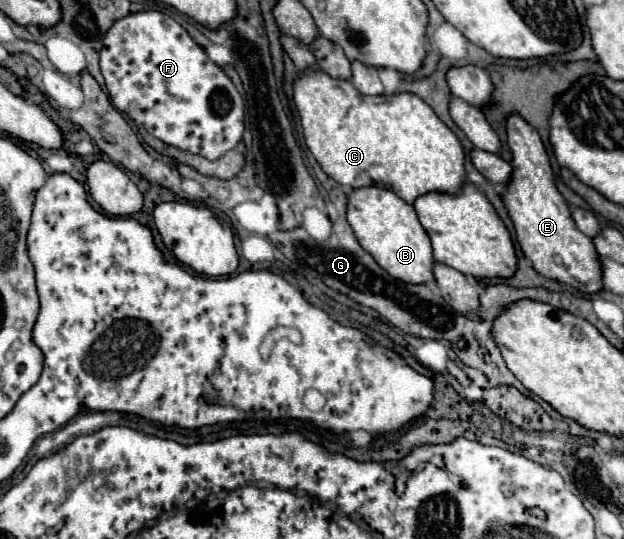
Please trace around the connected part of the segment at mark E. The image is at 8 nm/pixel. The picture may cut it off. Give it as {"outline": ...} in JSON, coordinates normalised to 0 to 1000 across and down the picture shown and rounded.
{"outline":[[[817,212],[811,219],[811,260],[821,278],[821,323],[808,349],[804,375],[824,412],[830,456],[869,512],[891,516],[894,523],[913,527],[942,545],[955,545],[965,534],[965,519],[952,449],[933,434],[913,404],[913,386],[891,353],[888,319],[862,245],[830,219],[830,212]]]}

